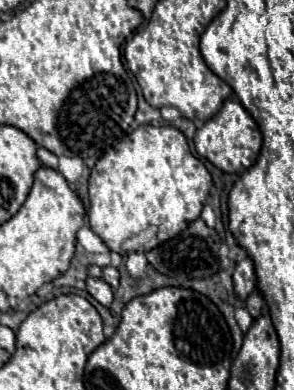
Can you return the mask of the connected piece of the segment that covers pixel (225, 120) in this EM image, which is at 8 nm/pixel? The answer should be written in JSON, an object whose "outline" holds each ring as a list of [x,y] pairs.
{"outline":[[[228,98],[222,104],[220,112],[206,120],[206,124],[196,132],[194,146],[202,158],[210,160],[220,170],[238,172],[252,166],[252,162],[256,160],[256,154],[262,148],[262,134],[254,118],[242,108],[242,104],[234,98]]]}

